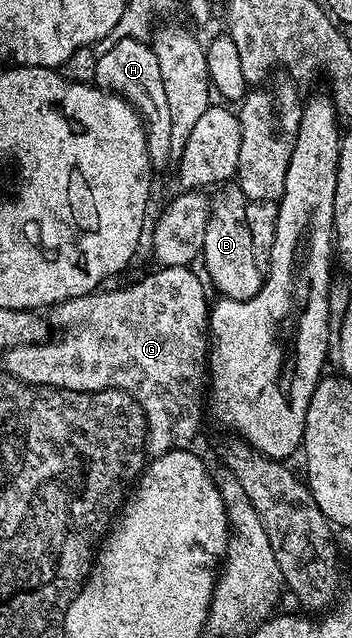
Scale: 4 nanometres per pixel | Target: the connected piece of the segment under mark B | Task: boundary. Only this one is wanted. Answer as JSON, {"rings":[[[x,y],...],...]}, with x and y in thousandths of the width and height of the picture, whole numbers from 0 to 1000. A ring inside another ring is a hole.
{"rings":[[[653,284],[622,292],[611,306],[594,307],[597,332],[591,334],[591,359],[580,359],[580,390],[568,401],[585,411],[582,429],[597,429],[594,442],[622,464],[705,472],[733,462],[744,451],[750,428],[727,415],[727,401],[716,398],[716,370],[705,365],[705,346],[693,340],[693,328],[705,317],[696,303],[676,295],[673,285]]]}

